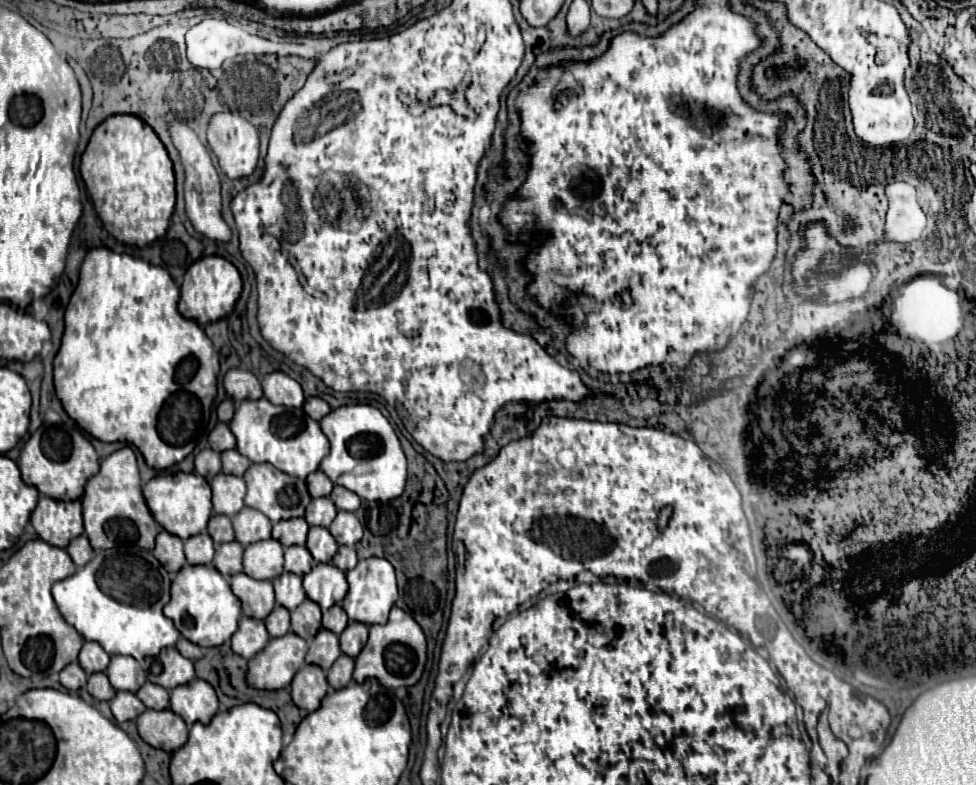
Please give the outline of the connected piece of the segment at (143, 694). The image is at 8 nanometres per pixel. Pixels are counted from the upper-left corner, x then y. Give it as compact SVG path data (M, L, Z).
M146 681L146 683L140 687L140 691L138 691L136 695L140 697L140 701L142 701L146 707L158 709L158 711L160 711L160 709L166 709L168 703L170 703L168 691L162 689L160 685L150 683L150 681Z

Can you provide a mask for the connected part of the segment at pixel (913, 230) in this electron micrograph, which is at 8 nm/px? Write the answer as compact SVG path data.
M890 183L886 187L890 209L886 215L886 237L908 243L920 239L926 227L926 215L916 201L916 191L908 183Z

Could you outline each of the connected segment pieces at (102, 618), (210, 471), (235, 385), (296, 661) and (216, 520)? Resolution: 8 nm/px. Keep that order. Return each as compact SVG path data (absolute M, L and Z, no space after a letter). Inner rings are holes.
M118 549L98 551L94 559L78 569L72 577L54 583L52 595L66 623L76 627L76 631L86 641L100 643L110 655L132 655L134 659L142 661L148 655L158 655L164 647L176 645L176 641L180 639L174 623L162 613L162 607L170 601L170 573L148 551L144 551L144 555L138 553L138 557L124 555Z
M210 447L202 449L202 451L196 455L196 471L198 471L202 477L210 479L210 477L214 477L220 469L222 469L220 455L214 453Z
M230 369L224 375L224 387L226 387L228 397L232 397L236 403L244 399L260 399L264 395L262 385L256 379L256 375L244 369Z
M296 633L272 639L262 653L248 663L248 685L258 689L288 687L294 673L304 665L306 641Z
M212 515L210 523L208 523L208 533L214 539L214 543L226 543L226 541L234 541L234 529L232 529L232 521L226 515Z

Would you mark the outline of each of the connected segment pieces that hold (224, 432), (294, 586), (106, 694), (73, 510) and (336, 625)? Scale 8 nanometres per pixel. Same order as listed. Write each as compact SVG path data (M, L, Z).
M218 423L212 429L212 433L208 435L208 443L218 453L222 453L226 449L236 449L236 437L232 435L232 431L230 431L230 427L226 423Z
M284 571L280 577L272 579L272 585L276 591L276 603L286 607L288 611L294 611L306 599L306 591L302 587L302 577L298 577L294 573Z
M94 673L88 679L88 693L100 701L110 701L116 695L116 689L110 685L106 673Z
M40 497L30 521L40 539L56 547L66 547L74 537L84 533L80 501L66 503L54 501L52 497Z
M334 605L334 607L330 607L330 609L324 613L322 625L324 625L324 629L340 635L340 633L346 629L346 625L348 625L348 615L346 615L346 611L344 611L340 605Z

